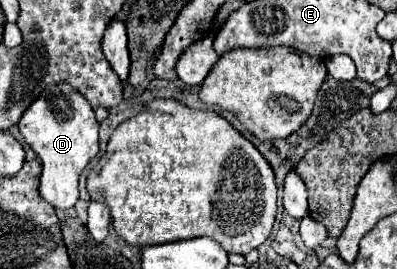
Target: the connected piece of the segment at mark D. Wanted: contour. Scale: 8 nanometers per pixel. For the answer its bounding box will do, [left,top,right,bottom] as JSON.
[19,84,99,210]

